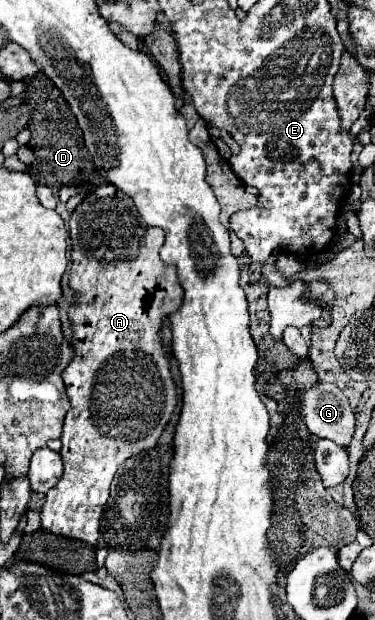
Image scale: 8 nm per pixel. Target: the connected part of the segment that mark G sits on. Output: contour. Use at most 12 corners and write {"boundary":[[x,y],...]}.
{"boundary":[[333,383],[297,391],[311,435],[347,447],[355,415]]}

